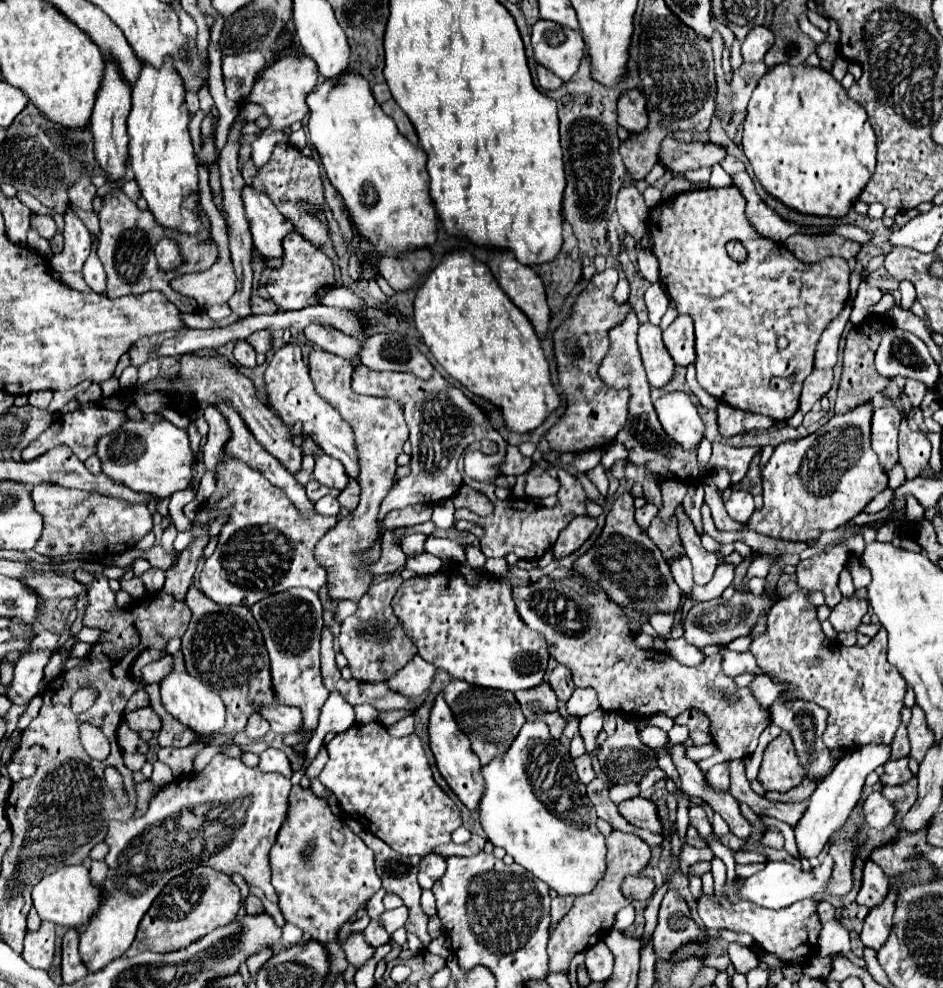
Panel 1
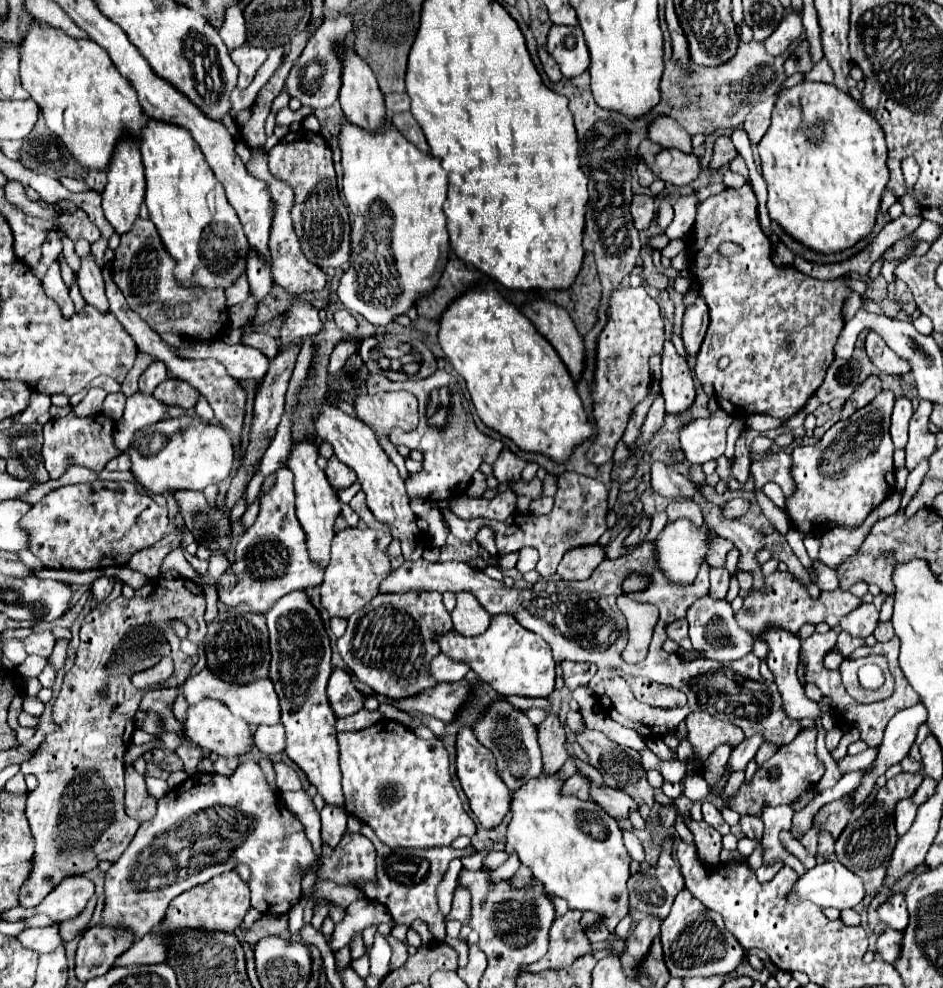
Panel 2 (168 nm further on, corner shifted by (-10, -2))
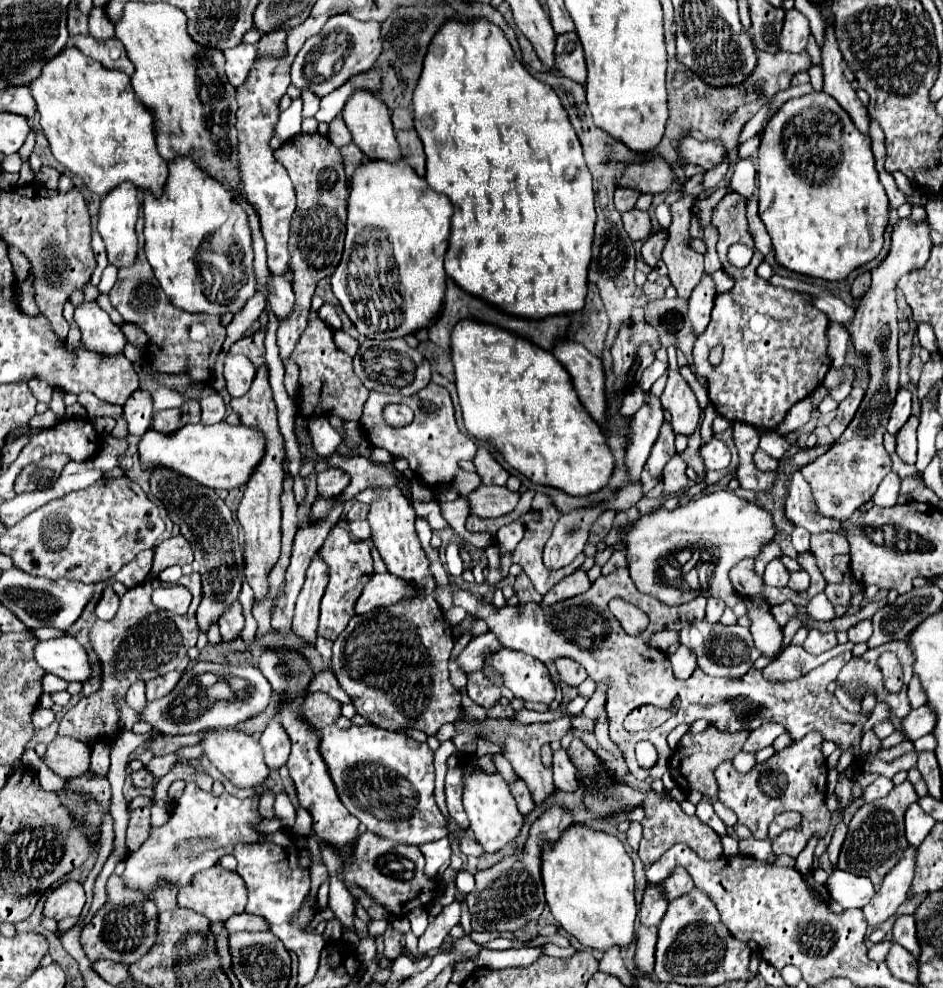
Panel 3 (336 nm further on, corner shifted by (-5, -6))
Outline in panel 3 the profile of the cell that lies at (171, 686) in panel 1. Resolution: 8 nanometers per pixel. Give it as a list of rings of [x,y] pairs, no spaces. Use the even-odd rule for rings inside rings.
[[[223,729],[223,731],[203,731],[201,735],[201,743],[199,743],[205,751],[205,757],[237,787],[249,789],[249,787],[257,787],[265,781],[269,769],[261,757],[261,747],[257,741],[251,739],[251,735],[237,731],[237,729]]]

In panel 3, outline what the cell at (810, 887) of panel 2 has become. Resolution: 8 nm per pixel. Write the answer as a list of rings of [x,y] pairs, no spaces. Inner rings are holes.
[[[833,869],[829,873],[825,887],[827,887],[829,897],[835,903],[839,903],[843,909],[865,907],[875,893],[873,883],[867,877],[853,875],[853,873],[847,873],[841,869]]]

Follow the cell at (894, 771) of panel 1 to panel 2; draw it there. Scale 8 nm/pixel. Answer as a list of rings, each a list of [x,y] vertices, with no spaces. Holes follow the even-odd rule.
[[[900,773],[894,779],[888,779],[886,787],[878,789],[870,809],[866,809],[856,821],[852,821],[836,841],[838,861],[864,879],[864,889],[868,895],[882,887],[886,867],[894,851],[894,843],[898,841],[898,833],[894,827],[894,803],[898,803],[898,799],[912,797],[914,791],[920,787],[922,779],[924,779],[922,775],[912,775],[912,773]]]

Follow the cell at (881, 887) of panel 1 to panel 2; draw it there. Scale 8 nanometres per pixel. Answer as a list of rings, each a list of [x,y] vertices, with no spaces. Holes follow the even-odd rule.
[[[894,893],[890,895],[890,901],[884,903],[880,909],[880,919],[886,923],[886,927],[896,929],[896,931],[904,931],[906,923],[908,923],[908,911],[906,911],[906,901],[902,893]]]

